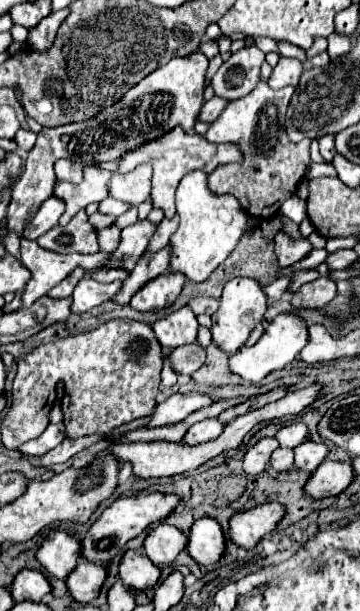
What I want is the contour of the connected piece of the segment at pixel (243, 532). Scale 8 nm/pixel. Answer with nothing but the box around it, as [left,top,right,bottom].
[231,502,285,550]

